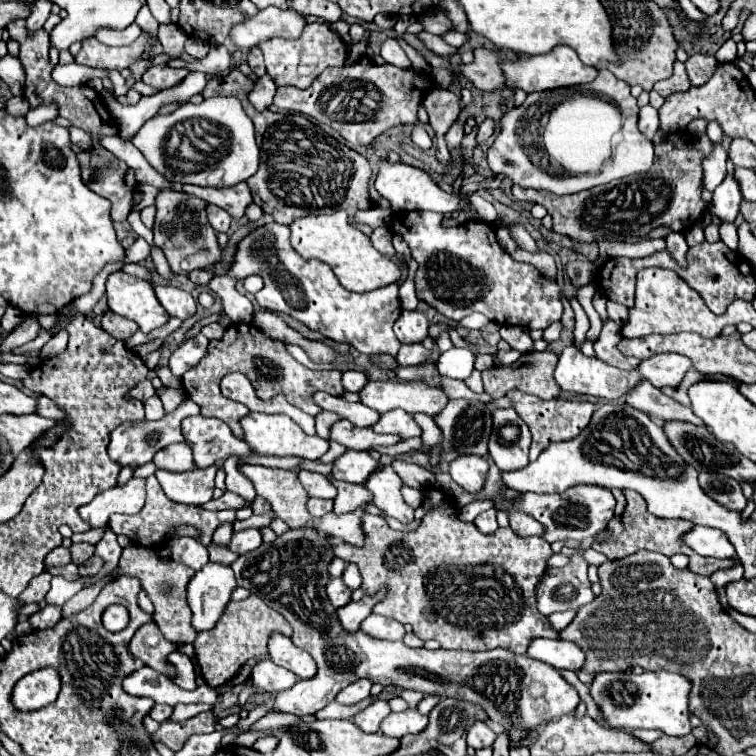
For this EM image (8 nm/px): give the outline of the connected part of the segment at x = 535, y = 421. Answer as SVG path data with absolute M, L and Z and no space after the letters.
M511 391L511 393L507 393L507 397L513 399L515 411L527 423L527 427L529 427L529 431L533 435L531 453L529 453L531 461L535 461L539 457L539 453L543 449L547 449L551 443L567 441L567 439L573 439L575 435L579 435L587 427L591 415L595 411L595 405L587 403L587 401L563 401L563 399L543 401L543 399L535 397L535 395L529 395L529 393L523 393L523 391Z

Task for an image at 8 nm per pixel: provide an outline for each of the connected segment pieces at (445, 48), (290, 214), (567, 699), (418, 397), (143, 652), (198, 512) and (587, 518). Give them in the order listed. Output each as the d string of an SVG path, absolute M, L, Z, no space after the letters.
M427 31L419 33L417 37L425 43L425 47L427 47L429 51L433 51L433 53L437 53L437 55L453 55L453 53L457 53L457 51L455 51L451 45L447 45L441 37L433 37L433 35L429 35Z
M233 69L227 77L223 79L209 79L207 89L203 89L201 97L215 97L215 95L233 95L243 103L245 113L255 125L257 133L257 145L261 149L261 167L253 175L255 177L255 193L253 201L263 209L263 213L273 215L273 221L289 225L291 221L307 215L317 215L317 213L335 213L337 209L345 209L351 217L359 209L371 209L373 201L369 195L369 179L371 179L371 165L369 161L359 155L357 151L349 149L347 145L339 143L335 137L325 133L321 127L317 127L313 121L309 121L303 115L297 113L273 113L273 111L263 111L259 113L253 105L249 105L247 99L247 89L251 89L251 79L245 77L239 69Z
M289 529L273 543L263 543L259 549L239 555L231 565L241 587L257 593L279 611L293 627L291 641L305 649L317 661L317 675L313 679L297 681L289 691L275 695L275 713L313 715L331 703L347 685L369 679L381 685L395 685L441 697L457 697L481 705L489 719L501 723L509 737L521 739L541 723L555 721L573 713L579 705L579 695L561 673L541 661L525 655L515 655L509 649L493 651L429 651L411 649L403 641L381 641L367 637L363 631L347 633L339 625L337 609L329 603L325 593L329 581L329 563L333 561L333 545L317 529Z
M369 381L359 397L363 405L379 413L405 409L407 413L427 413L431 417L443 411L449 401L441 387L425 381Z
M153 621L145 623L145 625L141 625L137 629L137 633L131 639L129 649L131 649L131 653L135 657L145 661L149 667L153 667L153 669L157 669L161 673L173 673L173 667L167 663L167 655L173 649L177 649L177 645L167 641L159 633L159 627Z
M151 475L147 477L147 501L143 505L143 509L135 515L113 515L109 519L109 527L117 533L117 535L127 535L133 539L133 543L137 543L139 547L163 547L165 545L165 539L167 539L167 533L173 525L179 525L179 523L189 523L193 527L197 527L201 531L201 541L207 545L211 543L211 535L213 531L225 523L225 521L235 521L235 511L233 509L227 509L227 511L205 511L203 507L197 507L197 505L183 505L183 503L175 503L171 499L167 499L167 495L163 493L159 481Z
M579 485L571 487L563 493L551 493L551 495L537 495L537 493L523 493L515 499L515 505L531 513L541 525L543 525L543 539L547 543L565 541L565 539L577 539L583 541L587 537L595 537L601 529L607 527L611 517L615 515L615 497L609 489L597 487L597 485Z

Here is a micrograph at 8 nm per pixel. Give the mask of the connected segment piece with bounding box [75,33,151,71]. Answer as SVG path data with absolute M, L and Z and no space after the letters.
M141 33L139 39L135 39L127 47L107 47L91 37L81 43L81 51L75 55L75 63L103 71L123 71L133 61L141 59L143 53L147 55L149 49L151 49L151 37L145 33Z

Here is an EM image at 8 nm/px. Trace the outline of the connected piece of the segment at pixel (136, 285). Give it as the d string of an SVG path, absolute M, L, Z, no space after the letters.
M123 271L109 275L107 299L113 313L135 321L143 333L151 333L171 319L163 305L157 301L151 283L131 277Z

